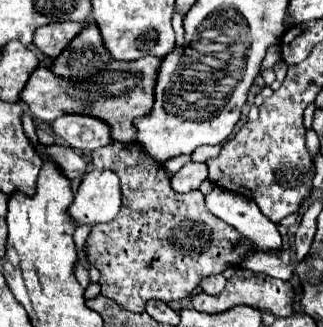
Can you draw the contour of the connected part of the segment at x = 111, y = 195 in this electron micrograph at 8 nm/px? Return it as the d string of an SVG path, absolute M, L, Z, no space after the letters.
M91 170L85 174L73 204L71 216L77 224L111 222L121 210L121 184L111 170Z

